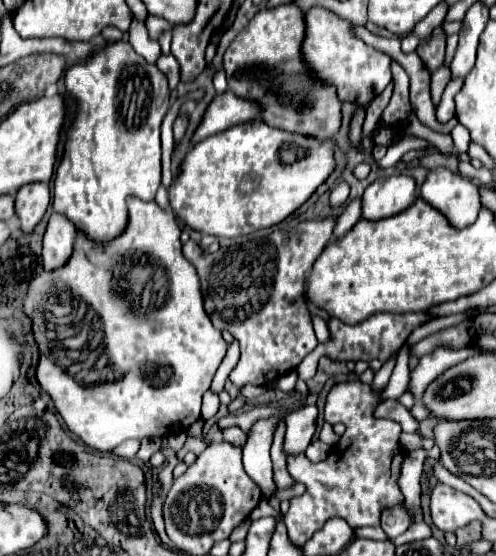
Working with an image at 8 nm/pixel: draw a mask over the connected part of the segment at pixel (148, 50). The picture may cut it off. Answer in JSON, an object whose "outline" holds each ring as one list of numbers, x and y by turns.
{"outline":[[135,20,131,22,131,38,129,38,129,42,131,42,133,50,151,64,155,64,155,60,161,54,159,44,147,36,147,30,145,30,143,22,135,22]]}

